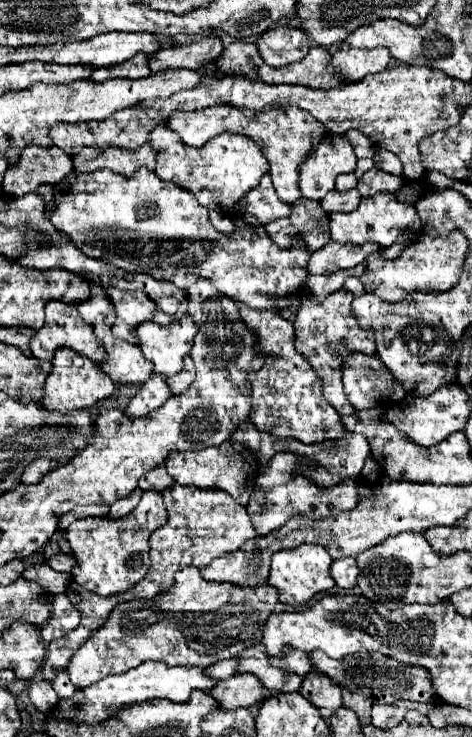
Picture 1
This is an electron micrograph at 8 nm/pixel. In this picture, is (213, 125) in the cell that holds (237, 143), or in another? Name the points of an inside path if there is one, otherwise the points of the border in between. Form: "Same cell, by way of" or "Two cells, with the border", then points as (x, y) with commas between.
Two cells, with the border (206, 144), (206, 142), (212, 141), (215, 138), (220, 138), (221, 133), (236, 133), (244, 134), (244, 136), (251, 138), (257, 145)

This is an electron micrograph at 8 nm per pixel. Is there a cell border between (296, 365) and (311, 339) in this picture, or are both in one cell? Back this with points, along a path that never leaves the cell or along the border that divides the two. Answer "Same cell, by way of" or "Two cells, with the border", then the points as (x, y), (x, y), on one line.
Two cells, with the border (293, 324), (295, 328), (294, 346), (296, 350), (313, 366), (314, 372), (322, 379), (324, 398), (338, 411), (341, 417)

